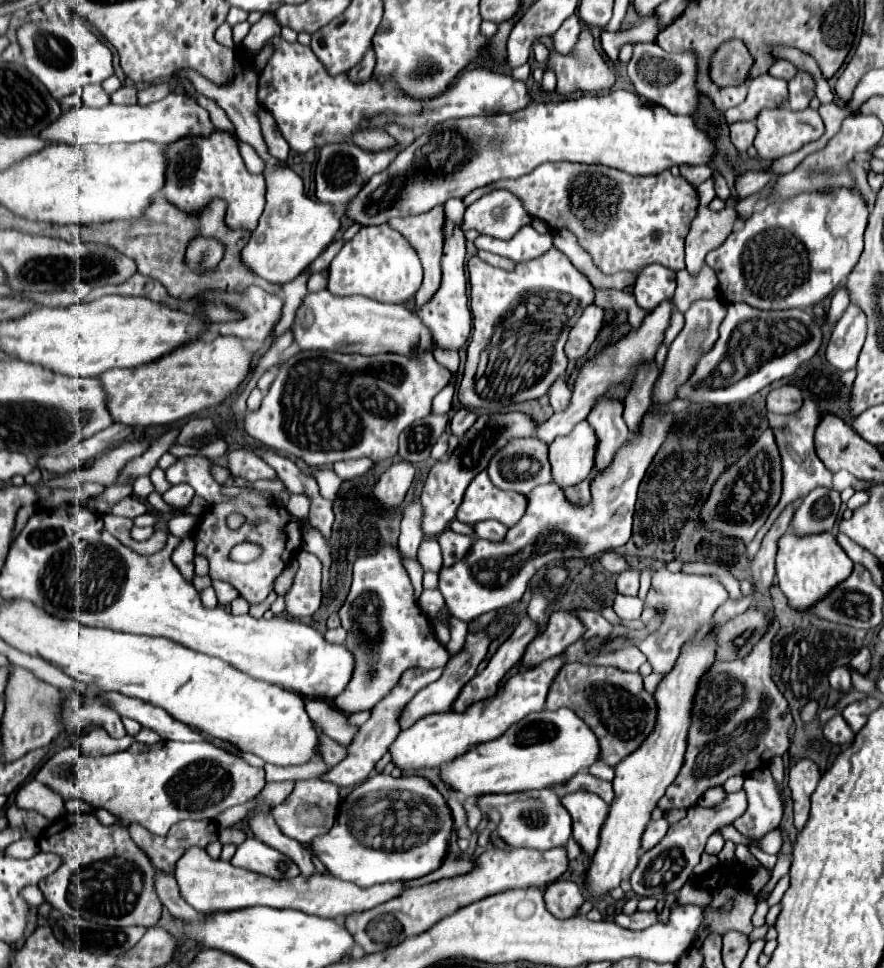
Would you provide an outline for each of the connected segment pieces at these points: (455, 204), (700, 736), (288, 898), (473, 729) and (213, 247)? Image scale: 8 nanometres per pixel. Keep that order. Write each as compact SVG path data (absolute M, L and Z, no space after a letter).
M450 199L446 205L446 217L452 219L456 223L454 227L454 235L448 237L444 241L444 255L442 255L442 285L440 289L434 293L434 297L418 307L414 301L406 301L404 305L414 311L422 323L432 331L436 343L440 347L462 347L462 343L468 339L470 329L472 329L472 317L470 317L470 309L468 309L467 276L465 271L466 261L466 239L462 235L462 229L458 229L458 225L462 225L462 217L464 217L464 209L466 205L462 203L462 199Z
M788 505L766 533L762 547L750 565L754 581L754 599L750 607L756 607L762 613L770 615L770 625L750 655L730 663L716 661L716 665L702 675L702 681L698 683L694 695L684 763L674 783L658 801L658 807L662 811L676 807L690 809L698 803L706 789L722 785L732 775L746 775L762 765L768 765L772 757L784 755L788 751L788 727L792 723L792 713L786 697L778 693L778 687L772 681L772 645L780 623L774 615L770 585L774 581L774 557L778 551L778 539L788 531L792 515L794 507Z
M202 847L186 849L186 853L174 865L174 879L178 883L180 897L200 913L234 911L234 909L244 909L252 905L268 905L274 909L298 909L308 915L332 917L332 919L342 919L354 911L372 909L380 903L386 903L392 897L398 897L402 889L406 889L404 883L400 881L374 885L374 889L362 889L354 883L346 883L332 875L320 875L320 873L314 873L310 881L300 875L294 879L262 877L258 873L238 869L228 861L212 859Z
M562 657L546 659L540 665L520 671L506 679L498 693L494 697L488 697L480 703L474 703L464 713L438 713L438 715L426 715L418 719L410 729L400 731L396 741L390 745L388 753L392 757L392 763L402 771L418 771L418 769L432 769L440 767L454 757L466 753L476 743L492 741L494 737L500 737L510 725L518 723L522 717L534 711L544 709L546 693L550 687L550 681L556 677L556 673L562 667Z
M196 237L186 249L184 263L194 273L206 273L218 265L224 257L224 245L214 237Z

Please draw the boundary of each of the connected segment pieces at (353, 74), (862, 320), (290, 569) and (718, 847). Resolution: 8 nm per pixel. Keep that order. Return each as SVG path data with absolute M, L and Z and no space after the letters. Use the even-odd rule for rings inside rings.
M368 49L366 57L348 75L350 75L352 81L366 81L366 79L370 79L370 75L374 71L374 65L376 65L376 55L374 55L372 49Z
M850 305L836 323L832 337L828 341L826 347L828 363L842 373L854 369L858 353L864 345L864 337L866 337L866 317L856 305Z
M292 559L292 561L286 565L284 573L278 577L276 585L274 585L274 591L276 591L278 595L286 595L286 589L288 589L288 587L292 585L292 581L294 581L296 569L298 569L298 563L296 563L296 559Z
M712 833L708 837L708 843L706 843L706 849L704 851L710 853L710 855L718 855L722 851L722 847L724 847L724 839L718 833Z

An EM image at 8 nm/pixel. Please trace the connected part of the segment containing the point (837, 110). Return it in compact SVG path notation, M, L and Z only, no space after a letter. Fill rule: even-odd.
M820 105L818 109L820 117L824 119L824 125L826 125L826 131L824 131L824 139L830 139L842 125L844 117L850 115L850 109L848 107L842 107L842 105Z

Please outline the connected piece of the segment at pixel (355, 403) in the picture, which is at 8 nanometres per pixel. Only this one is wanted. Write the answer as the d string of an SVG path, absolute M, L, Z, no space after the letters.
M298 351L294 357L290 357L286 363L278 365L278 375L274 379L274 383L270 385L270 389L266 391L264 399L262 399L262 405L256 409L256 411L246 411L244 413L244 431L254 437L256 441L260 441L262 445L266 447L272 447L280 453L288 453L288 455L294 455L298 459L302 459L304 463L308 465L314 465L314 467L328 467L336 461L344 461L344 459L360 459L360 457L370 457L374 463L378 461L384 461L384 459L390 459L396 455L398 451L398 435L414 421L414 419L420 419L420 417L426 417L430 413L430 407L432 407L432 399L438 391L442 391L448 381L450 381L452 373L442 367L434 355L430 351L416 351L412 353L410 357L406 355L398 355L398 353L378 353L374 357L366 357L366 355L346 355L346 353L334 353L334 351Z

